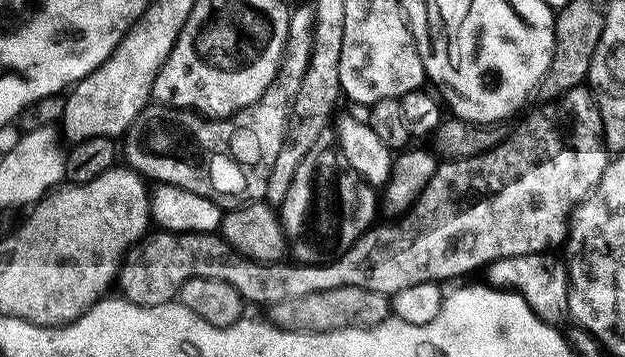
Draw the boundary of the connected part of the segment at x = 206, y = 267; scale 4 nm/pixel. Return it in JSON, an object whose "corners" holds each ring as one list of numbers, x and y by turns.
{"corners":[[589,87,572,88,557,100,539,105,535,112,527,111,517,121,519,124,515,126,514,133,511,136,503,135,495,148,489,148,475,156,463,156,460,160,439,163,428,186,424,186,424,190,418,195,418,201,405,216,390,223,394,225,388,224,384,228,374,226,363,232,361,238,343,256,331,260,329,264,261,264,238,255,221,235,213,232,154,230,127,252,116,281,117,287,122,287,121,295,133,304,148,306,171,303,177,297,180,286,188,282,188,278,224,280,236,286,238,293,250,306,269,306,288,298,299,297,300,294,340,285,364,286,364,290,376,290,390,298,408,286,420,286,420,282,454,280,477,268,485,269,493,260,554,250,557,244,559,247,565,241,568,221,575,205,600,182,608,163,608,149,602,139,602,119,598,103]]}

